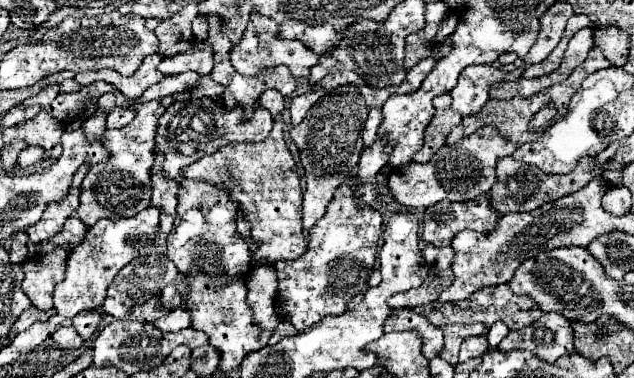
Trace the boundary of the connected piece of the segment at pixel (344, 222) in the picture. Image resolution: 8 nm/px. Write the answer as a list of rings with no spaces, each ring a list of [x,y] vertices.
[[[352,175],[350,183],[334,195],[334,203],[326,209],[326,219],[320,219],[310,231],[308,251],[294,261],[276,263],[278,293],[274,309],[280,321],[294,325],[298,333],[316,325],[328,315],[342,315],[348,301],[368,289],[368,277],[374,267],[374,249],[378,247],[382,215],[372,207],[358,207],[354,203],[354,187],[358,179]]]

